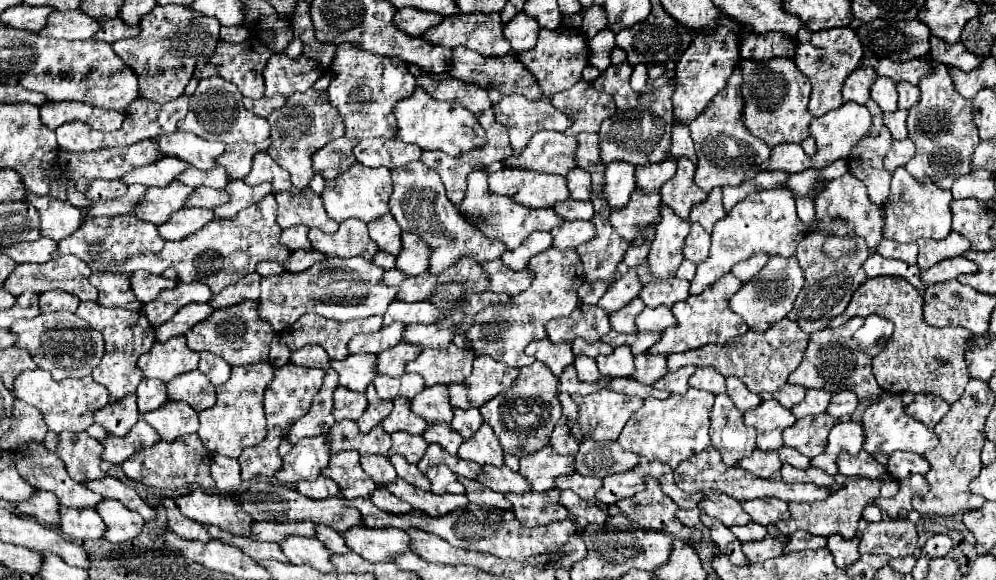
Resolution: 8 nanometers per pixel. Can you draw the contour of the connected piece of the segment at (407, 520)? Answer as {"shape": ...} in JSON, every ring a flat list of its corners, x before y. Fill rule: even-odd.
{"shape":[[354,500,354,502,350,502,350,506,354,506,362,514,364,522,372,528,398,528,404,532,408,528,418,528,418,530,440,536,450,546,458,546,458,548,474,550,474,552,490,552,500,558,512,558,512,560,526,560,528,556,534,556,534,554,556,551,564,545,564,542,568,541,570,534,574,534,574,530,576,530,576,522,572,518,566,518,564,522,558,522,558,524,526,528,518,522,518,518,514,518,514,514,510,510,504,512,498,508,488,508,488,506,478,506,478,504,462,506,454,512,450,512,446,516,438,516,438,518,430,518,418,510,400,514,400,516,386,514,384,510,378,510,370,500]]}

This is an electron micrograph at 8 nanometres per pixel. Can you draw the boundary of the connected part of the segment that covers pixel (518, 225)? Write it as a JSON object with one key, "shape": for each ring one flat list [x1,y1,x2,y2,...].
{"shape":[[478,170,474,174,468,176,468,188,466,188,466,198,458,204,458,212,478,230,482,230,482,234,486,238,494,238,500,242,506,242,506,248,516,248,518,244,522,244,532,232,536,230,544,230,550,232,556,226,562,226,562,218,558,218,558,214,554,214,552,208,526,208,520,206,518,202,514,202,508,196,500,196,488,190,488,182,486,182,486,172]]}

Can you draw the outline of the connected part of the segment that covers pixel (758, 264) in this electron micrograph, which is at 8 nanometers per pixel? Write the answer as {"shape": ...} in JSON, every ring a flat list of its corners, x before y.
{"shape":[[758,254,754,258,748,258,746,262,738,262,734,268,732,268,732,274,736,278,740,278,742,282,750,282,750,278,758,276,758,272,762,270,762,266,768,262,770,254]]}

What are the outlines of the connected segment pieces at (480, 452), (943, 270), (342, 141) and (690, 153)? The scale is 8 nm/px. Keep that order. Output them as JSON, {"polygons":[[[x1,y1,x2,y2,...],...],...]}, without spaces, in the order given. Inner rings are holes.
{"polygons":[[[482,424,482,428,470,440,462,442,458,456,462,460,472,460,476,464,492,464,492,466,504,464,502,446,488,424]],[[956,256,956,258,946,258,928,270,920,270,920,280,926,286,930,286,936,282,946,282,950,278,958,278,960,274,972,274,974,270,976,270,974,262,970,262,962,256]],[[346,136,338,138,334,142,328,142,318,152,314,152,314,158,312,158,314,172,322,174,326,180,336,178,338,174,346,172,356,162,356,158,352,154,354,146,356,146,356,140,350,140]],[[676,122,674,128,672,128,672,148,670,148,670,154,674,158,680,158,680,156,686,156,690,158,692,162,696,162,696,152,694,152,694,142,690,138,690,128,682,122]]]}

